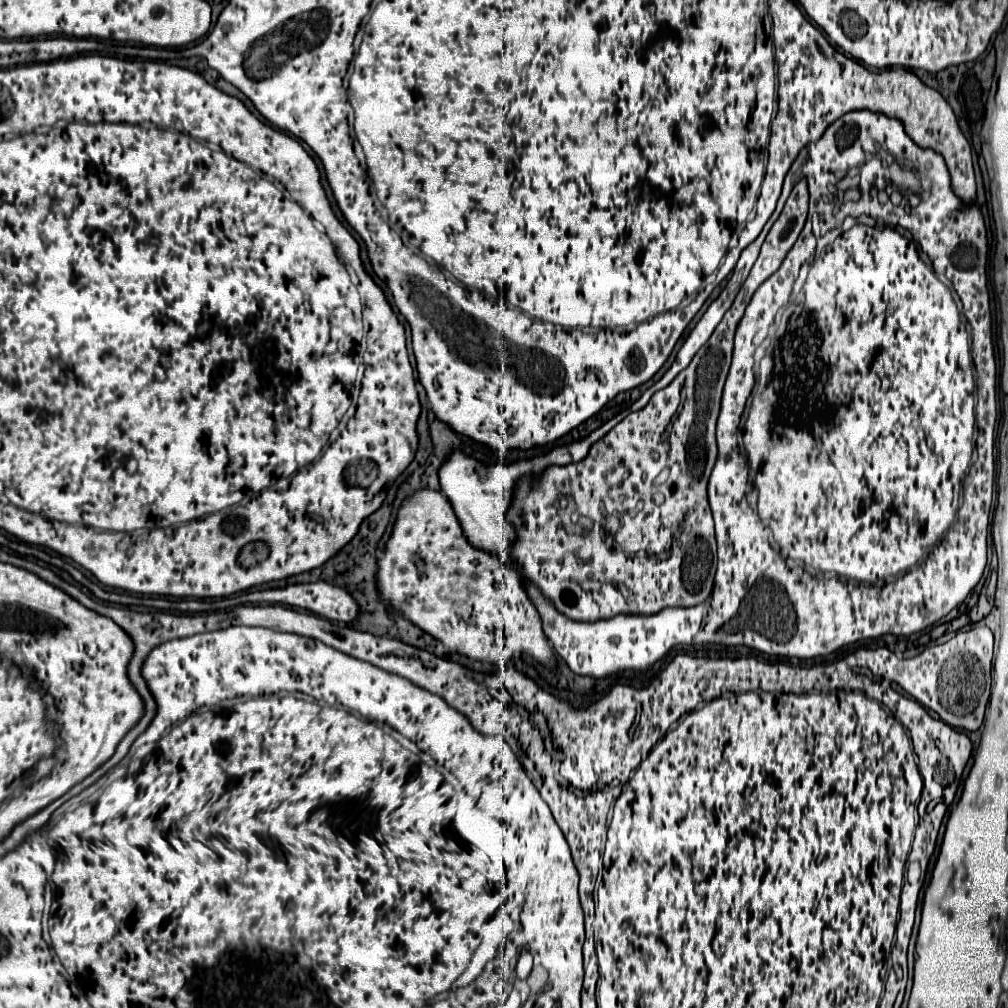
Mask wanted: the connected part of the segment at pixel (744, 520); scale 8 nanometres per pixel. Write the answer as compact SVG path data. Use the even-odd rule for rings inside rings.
M854 110L840 116L834 124L826 128L826 132L818 141L807 144L800 151L785 177L776 208L765 224L762 234L758 236L758 240L754 240L742 251L728 284L702 314L694 330L688 334L668 372L654 386L648 388L631 407L622 410L580 442L558 446L552 452L538 456L534 460L524 460L510 466L496 464L490 470L486 470L486 464L476 462L474 458L462 452L454 452L440 466L438 476L442 494L454 506L454 514L462 524L466 540L470 540L470 544L482 552L498 554L506 564L506 568L518 570L516 560L510 556L510 548L516 544L516 532L514 524L506 520L506 512L510 510L510 500L514 496L514 488L518 486L518 482L526 476L541 474L548 466L566 466L584 460L592 444L604 437L630 412L646 406L654 392L666 388L676 378L676 374L690 364L690 358L694 358L698 348L706 344L706 338L710 338L710 334L718 326L718 320L722 320L722 314L732 306L738 294L738 286L748 278L748 272L758 258L760 244L764 242L766 232L782 212L794 185L802 178L806 178L808 182L809 214L818 212L822 234L842 226L846 216L858 218L860 214L868 214L870 218L876 220L876 224L882 226L892 224L902 226L912 234L914 240L928 240L928 236L934 238L934 232L938 232L938 242L920 242L920 248L932 260L934 270L932 266L922 262L920 250L914 242L902 238L892 228L882 228L882 232L878 232L878 260L874 260L870 276L862 280L862 288L854 288L854 296L846 300L846 316L842 316L840 312L842 274L838 272L842 272L842 260L850 256L850 252L846 252L842 244L846 244L846 240L862 240L862 228L866 226L856 224L854 228L844 232L836 244L832 244L816 258L814 258L816 237L813 236L812 228L803 228L794 248L782 262L780 270L772 274L752 296L746 314L736 330L736 344L723 389L722 412L716 428L718 460L708 484L708 498L718 545L718 565L710 598L690 608L665 608L662 612L650 616L622 614L612 616L610 620L598 620L594 624L586 624L566 618L562 612L554 608L552 600L546 598L536 584L528 582L522 576L522 588L526 588L530 602L534 604L534 608L538 608L546 638L550 640L554 650L568 662L570 670L576 674L606 678L622 670L642 672L648 670L656 660L660 660L672 646L677 645L697 647L707 644L722 647L744 645L758 652L788 658L828 656L838 648L854 644L858 640L878 638L882 634L908 636L931 627L932 624L942 620L952 608L960 606L984 574L988 562L990 500L994 492L994 426L998 416L997 365L994 362L992 328L990 328L991 295L988 294L988 278L986 278L986 264L988 264L986 228L978 206L976 204L972 208L964 206L950 190L950 176L942 156L932 150L918 148L904 132L904 126L900 126L898 120L870 110ZM878 152L894 156L894 160L904 170L918 172L928 198L920 198L922 192L918 192L918 196L912 196L908 192L902 194L900 190L900 204L892 204L892 192L896 190L892 186L878 188L876 178L868 180L868 176L864 180L858 176L854 184L838 184L838 192L834 192L834 196L828 195L828 192L823 199L814 196L816 187L821 186L825 191L826 176L830 176L832 182L840 182L846 176L850 176L848 174L850 170L864 166L866 154L874 156ZM811 262L808 280L802 292L798 294L802 298L796 298L796 304L792 304L794 310L788 320L790 326L786 326L784 332L784 352L778 354L778 360L773 360L774 349L771 348L759 362L754 402L742 430L745 431L742 435L742 447L746 452L750 470L756 472L754 484L760 490L758 518L756 518L746 500L746 494L752 490L752 484L748 480L748 470L744 468L744 454L740 452L738 446L738 422L742 418L742 410L756 381L753 369L756 347L768 336L778 310L789 302L793 283L800 268ZM934 272L950 280L956 294L960 296L964 316L972 326L970 336L968 326L962 320L962 312L952 298L954 294L952 286L944 284ZM826 312L828 312L828 330L824 330L824 336L818 336L818 320L822 320L822 314Z

